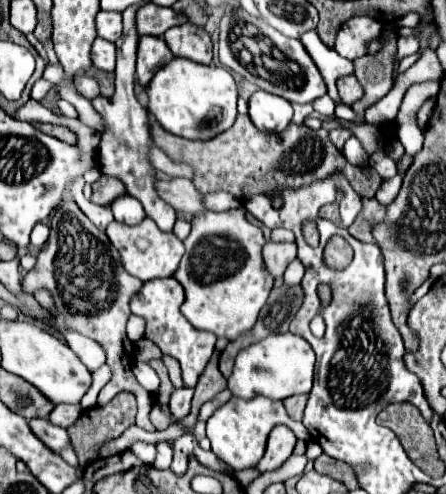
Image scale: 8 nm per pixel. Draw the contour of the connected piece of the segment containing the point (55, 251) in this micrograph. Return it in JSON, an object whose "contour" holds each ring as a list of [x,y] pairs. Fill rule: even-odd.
{"contour":[[[73,200],[63,202],[61,208],[53,214],[51,234],[47,240],[47,248],[37,255],[35,267],[30,270],[22,280],[22,290],[34,295],[38,290],[49,290],[55,298],[57,314],[51,314],[47,320],[49,326],[59,330],[75,330],[87,338],[99,342],[107,352],[107,364],[113,368],[113,378],[99,392],[97,406],[105,406],[115,394],[127,390],[133,392],[137,398],[139,412],[135,424],[148,432],[156,431],[149,422],[149,412],[153,408],[153,394],[139,386],[131,372],[131,364],[123,364],[123,356],[127,352],[125,340],[125,324],[131,314],[129,300],[143,284],[139,278],[133,278],[123,266],[117,248],[109,242],[107,234],[95,228],[95,224],[79,210]],[[69,288],[69,290],[67,290]],[[69,294],[69,300],[67,300]]]}

